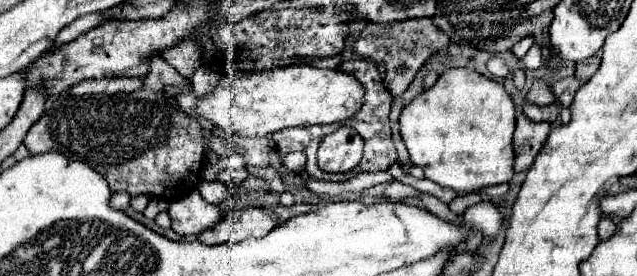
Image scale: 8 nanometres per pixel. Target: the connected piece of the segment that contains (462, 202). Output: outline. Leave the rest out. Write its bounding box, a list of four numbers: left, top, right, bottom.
[449,193,481,214]

